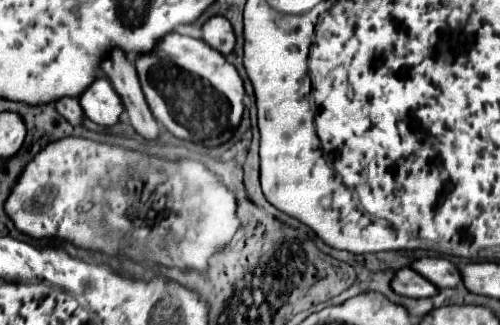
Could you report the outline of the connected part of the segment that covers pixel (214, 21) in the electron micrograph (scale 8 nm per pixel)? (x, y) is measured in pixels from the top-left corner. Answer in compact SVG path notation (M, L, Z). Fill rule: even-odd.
M212 16L202 24L202 40L208 42L218 52L222 52L224 56L228 56L234 50L236 42L232 24L228 24L224 16Z

